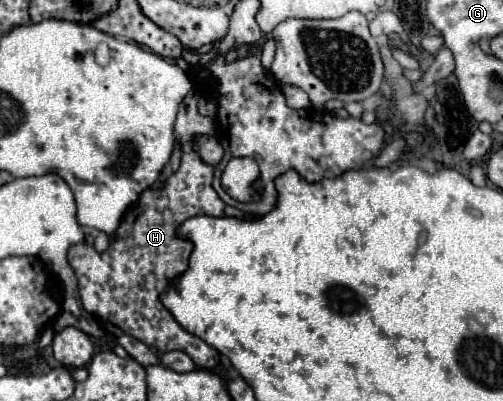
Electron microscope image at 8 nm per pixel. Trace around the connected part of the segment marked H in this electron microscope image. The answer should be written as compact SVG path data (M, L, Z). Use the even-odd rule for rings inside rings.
M199 93L195 95L187 95L179 107L179 113L177 113L177 121L175 121L175 135L179 139L179 143L183 145L183 157L181 157L181 163L183 167L179 169L179 173L173 173L171 177L167 177L163 181L161 187L157 189L147 189L141 199L139 199L139 215L135 217L135 221L123 221L115 233L115 241L109 245L109 249L105 253L95 253L93 251L93 237L87 235L87 243L79 243L79 245L73 245L69 249L69 265L73 267L75 271L75 277L79 281L79 297L81 297L81 305L87 313L95 315L99 321L101 321L101 327L113 335L113 337L119 337L123 333L143 341L145 345L149 347L155 347L159 353L167 353L167 351L183 351L187 353L195 365L199 369L213 369L217 363L219 363L219 353L209 347L205 341L197 339L195 335L191 335L189 331L183 331L183 327L175 321L175 317L169 313L169 309L161 303L161 293L165 293L173 281L187 269L189 265L189 255L193 251L193 243L191 241L183 241L179 235L177 235L177 227L189 219L189 217L195 217L195 215L213 215L213 217L221 217L223 215L223 209L225 209L225 203L219 199L219 195L215 193L215 189L211 187L211 179L213 179L213 167L203 163L199 153L193 151L193 143L195 139L189 135L189 137L179 137L179 125L215 125L215 119L213 117L203 117L197 113L197 99L199 99Z

